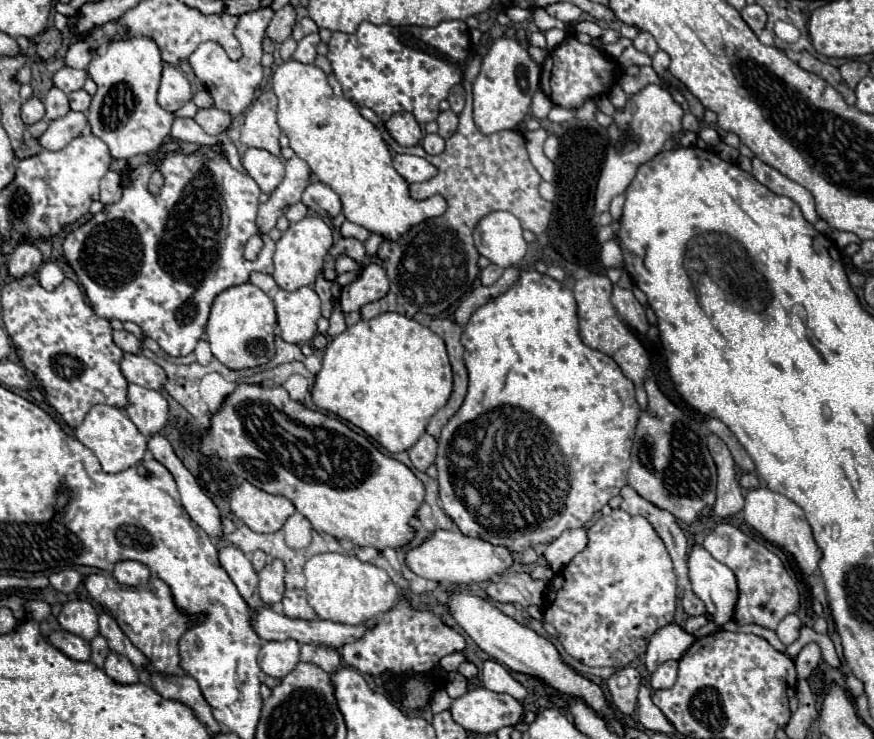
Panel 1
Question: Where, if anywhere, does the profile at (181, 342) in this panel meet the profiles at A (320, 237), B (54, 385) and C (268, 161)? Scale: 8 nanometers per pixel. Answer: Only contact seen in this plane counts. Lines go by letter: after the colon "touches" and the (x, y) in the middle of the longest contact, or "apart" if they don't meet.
A: touches (272, 258)
B: touches (89, 303)
C: touches (255, 181)

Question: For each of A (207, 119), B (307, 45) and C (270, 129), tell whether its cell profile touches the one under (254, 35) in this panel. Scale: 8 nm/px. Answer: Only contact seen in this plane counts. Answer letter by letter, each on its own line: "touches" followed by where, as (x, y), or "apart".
A: touches (223, 110)
B: apart
C: touches (251, 103)

